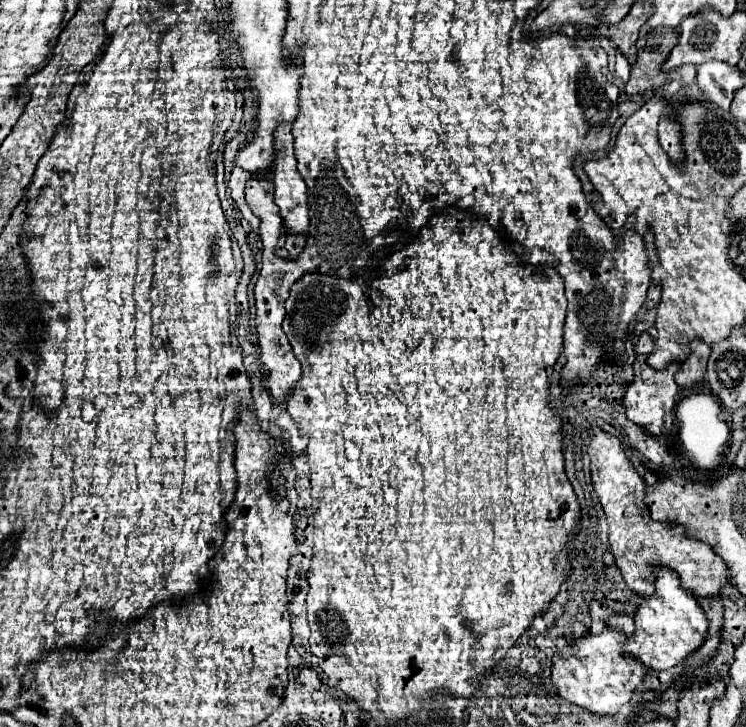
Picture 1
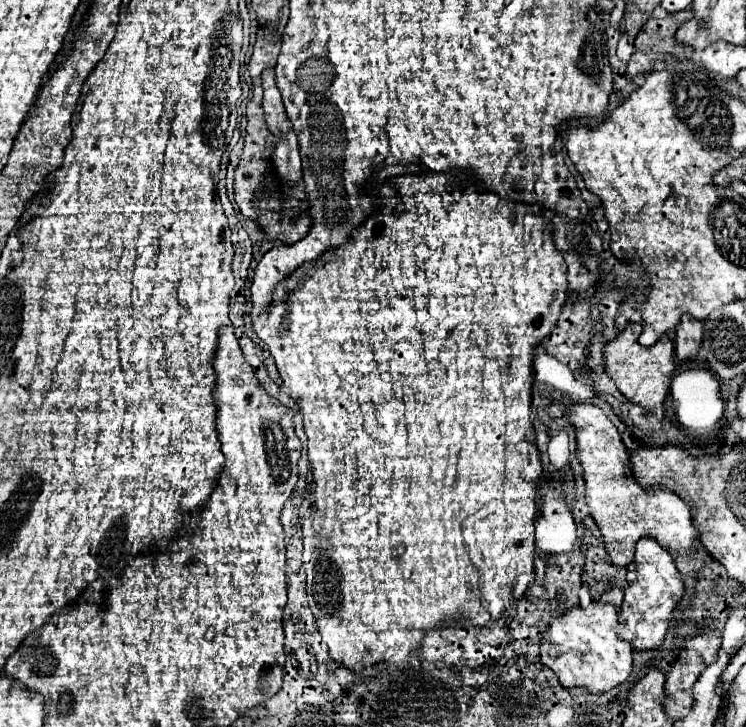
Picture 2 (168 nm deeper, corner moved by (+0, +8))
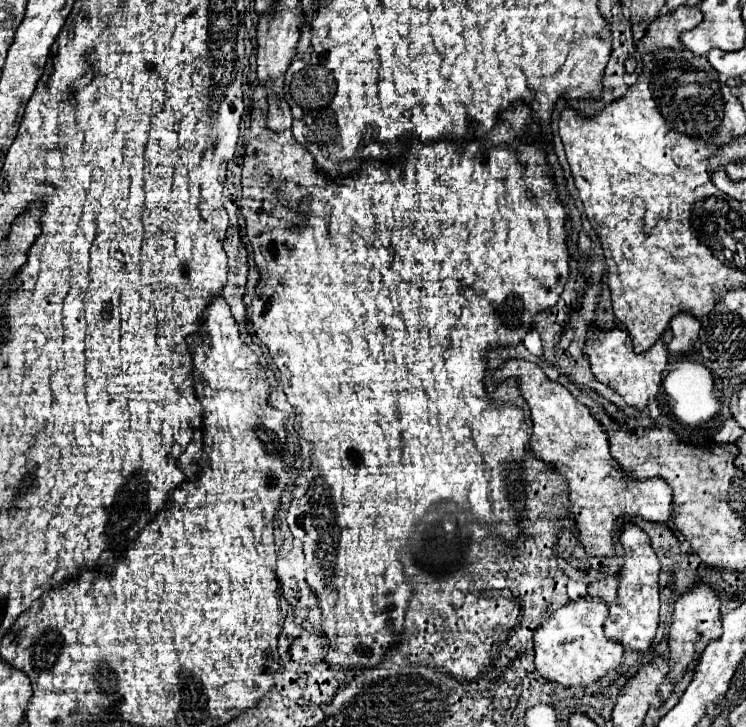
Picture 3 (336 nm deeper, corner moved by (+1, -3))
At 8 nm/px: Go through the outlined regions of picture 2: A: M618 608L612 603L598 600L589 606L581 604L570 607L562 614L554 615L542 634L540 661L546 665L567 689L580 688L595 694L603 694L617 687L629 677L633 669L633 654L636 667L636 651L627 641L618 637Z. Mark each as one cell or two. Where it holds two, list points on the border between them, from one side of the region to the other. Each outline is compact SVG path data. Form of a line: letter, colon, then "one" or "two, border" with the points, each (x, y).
A: one

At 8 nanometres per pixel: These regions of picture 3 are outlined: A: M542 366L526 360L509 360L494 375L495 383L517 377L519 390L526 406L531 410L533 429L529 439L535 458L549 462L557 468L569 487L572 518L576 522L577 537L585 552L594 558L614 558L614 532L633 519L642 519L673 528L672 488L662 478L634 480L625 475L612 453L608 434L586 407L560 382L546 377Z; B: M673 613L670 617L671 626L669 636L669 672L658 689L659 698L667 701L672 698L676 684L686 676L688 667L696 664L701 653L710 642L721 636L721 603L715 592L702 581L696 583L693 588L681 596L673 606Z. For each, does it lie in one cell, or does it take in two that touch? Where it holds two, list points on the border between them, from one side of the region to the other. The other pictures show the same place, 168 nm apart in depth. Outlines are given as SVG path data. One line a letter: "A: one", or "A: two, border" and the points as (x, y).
A: one
B: one

